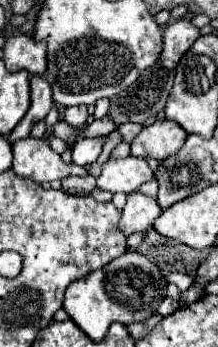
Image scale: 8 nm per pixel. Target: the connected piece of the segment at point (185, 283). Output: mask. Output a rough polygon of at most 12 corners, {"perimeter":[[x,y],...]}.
{"perimeter":[[168,273],[167,282],[176,284],[182,292],[193,283],[192,277],[182,273]]}

